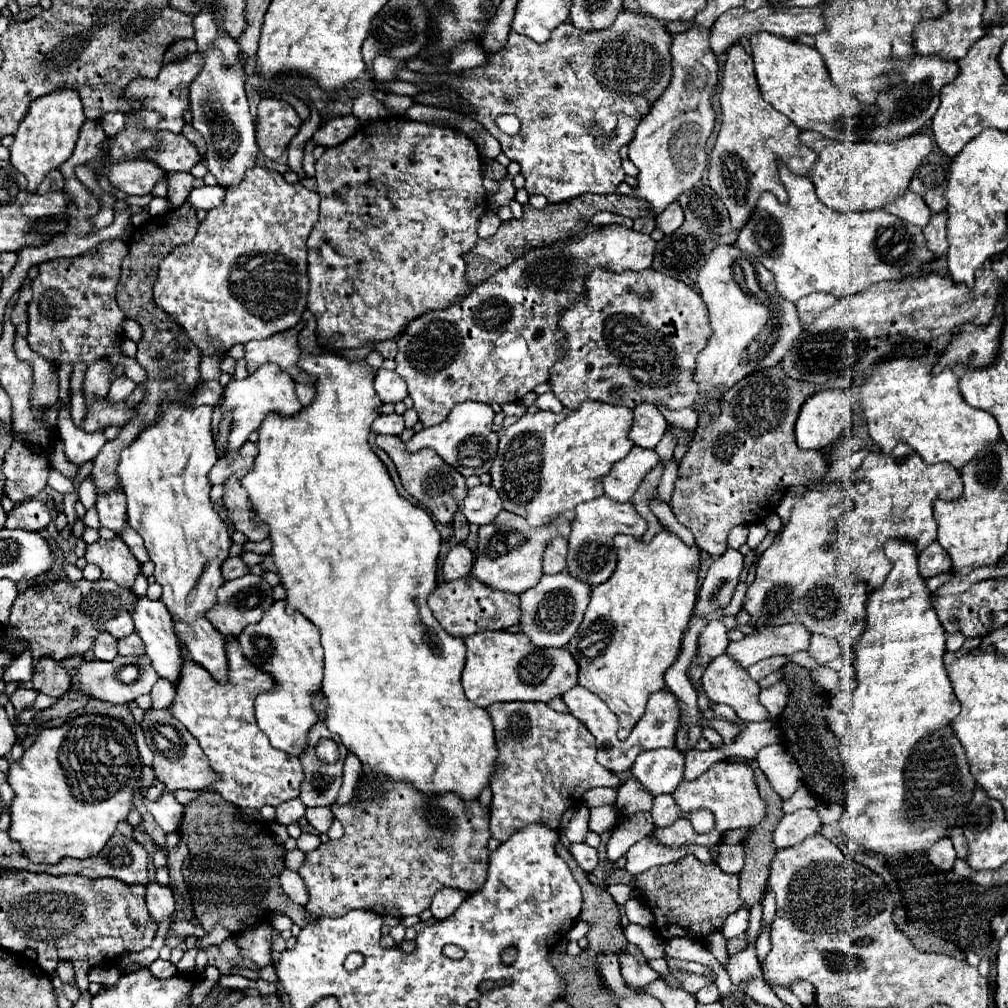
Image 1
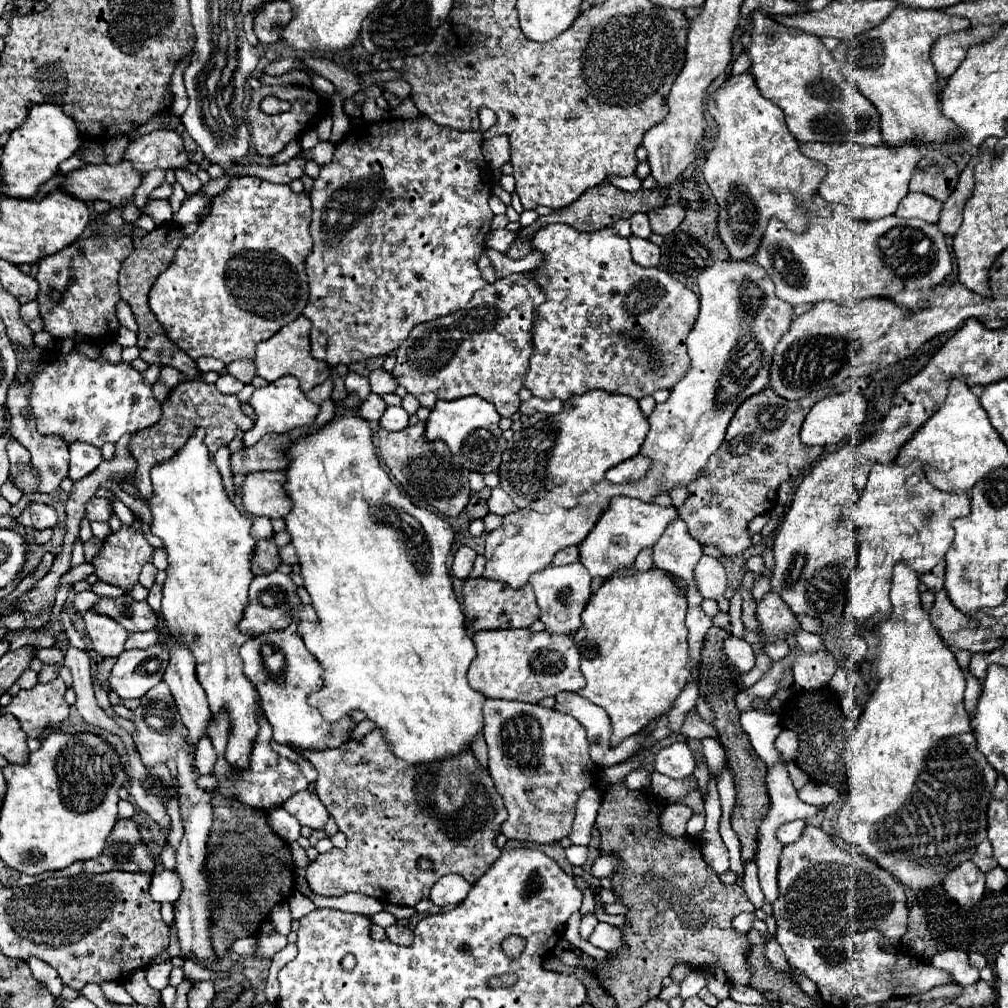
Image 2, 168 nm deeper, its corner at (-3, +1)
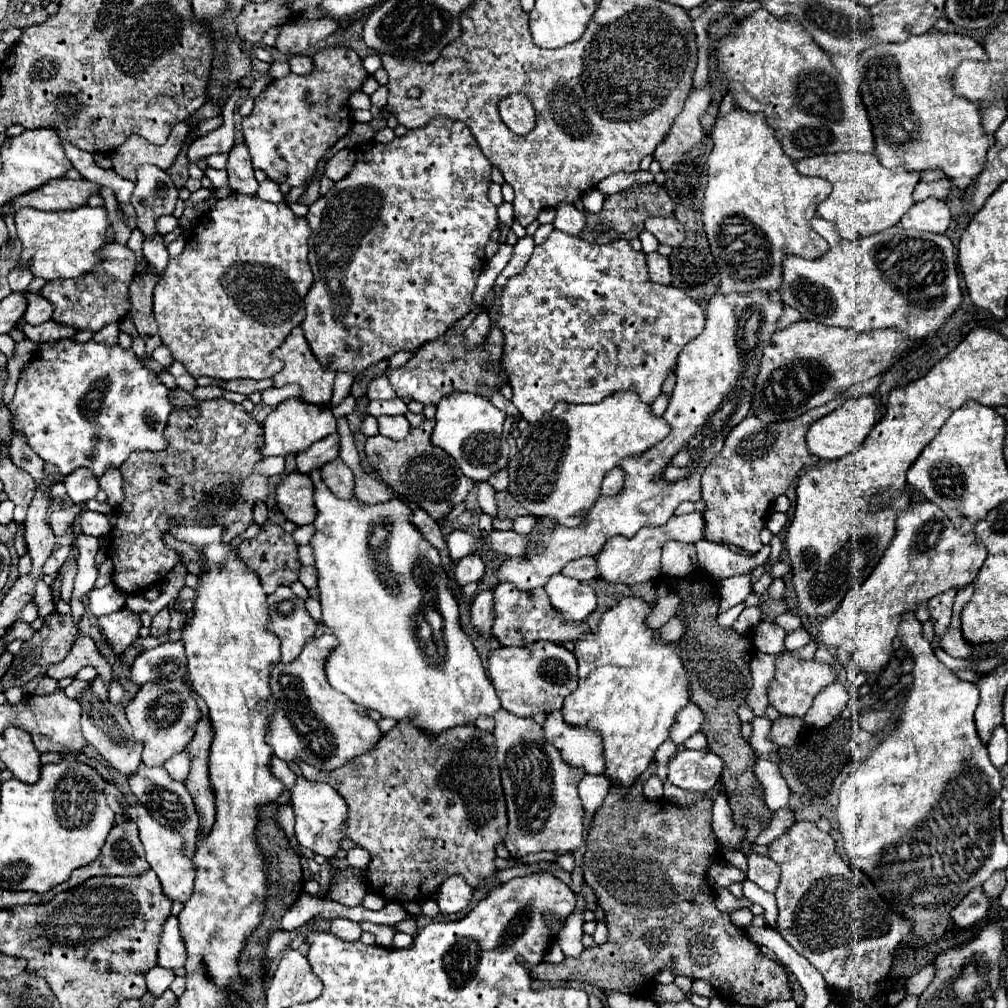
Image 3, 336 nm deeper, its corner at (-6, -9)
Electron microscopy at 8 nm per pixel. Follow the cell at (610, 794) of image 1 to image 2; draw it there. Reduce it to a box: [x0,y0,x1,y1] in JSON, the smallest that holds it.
[625,768,651,790]

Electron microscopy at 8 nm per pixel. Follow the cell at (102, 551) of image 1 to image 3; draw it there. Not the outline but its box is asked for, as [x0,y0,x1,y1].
[106,398,270,594]

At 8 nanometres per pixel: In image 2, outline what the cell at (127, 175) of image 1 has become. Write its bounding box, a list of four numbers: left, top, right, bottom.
[63,160,143,206]

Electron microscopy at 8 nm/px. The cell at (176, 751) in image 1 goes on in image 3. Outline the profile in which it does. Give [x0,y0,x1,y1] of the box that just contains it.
[126,678,200,766]

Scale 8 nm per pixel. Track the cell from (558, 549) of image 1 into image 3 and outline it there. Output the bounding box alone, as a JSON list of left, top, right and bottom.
[562,556,598,582]

